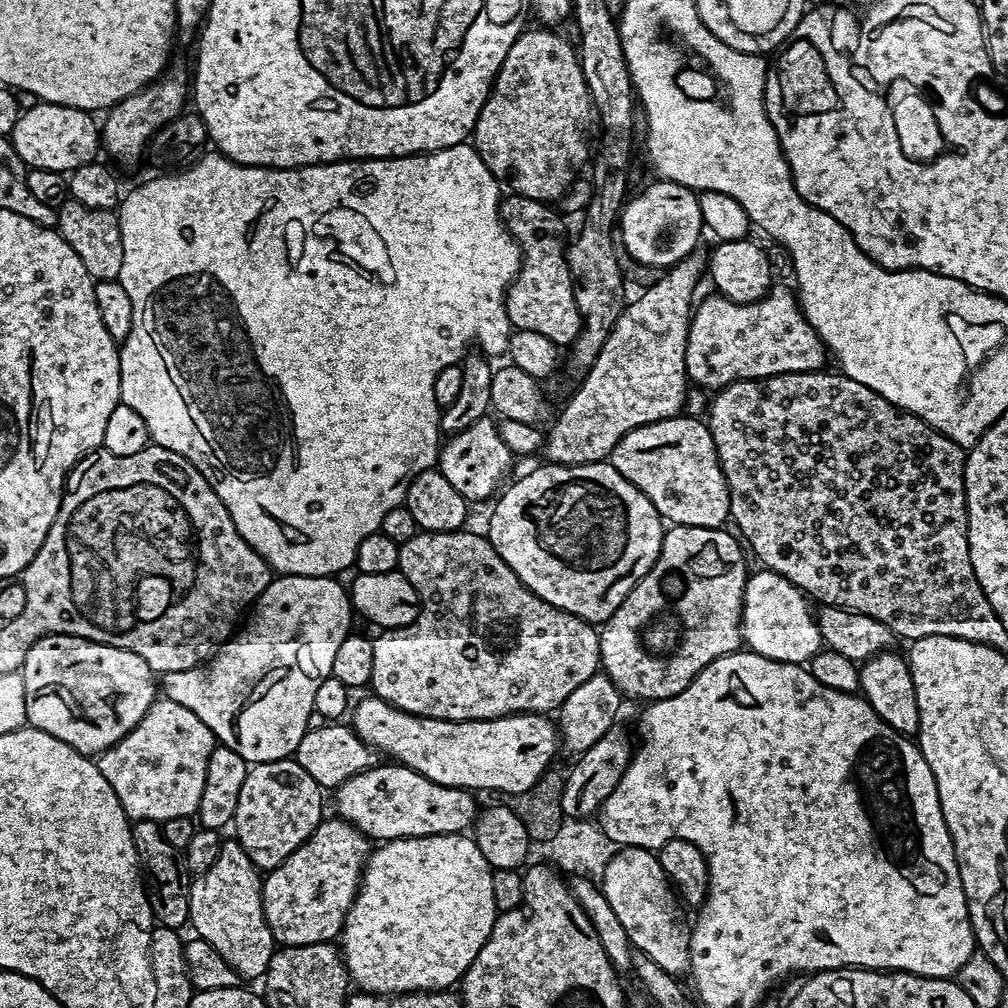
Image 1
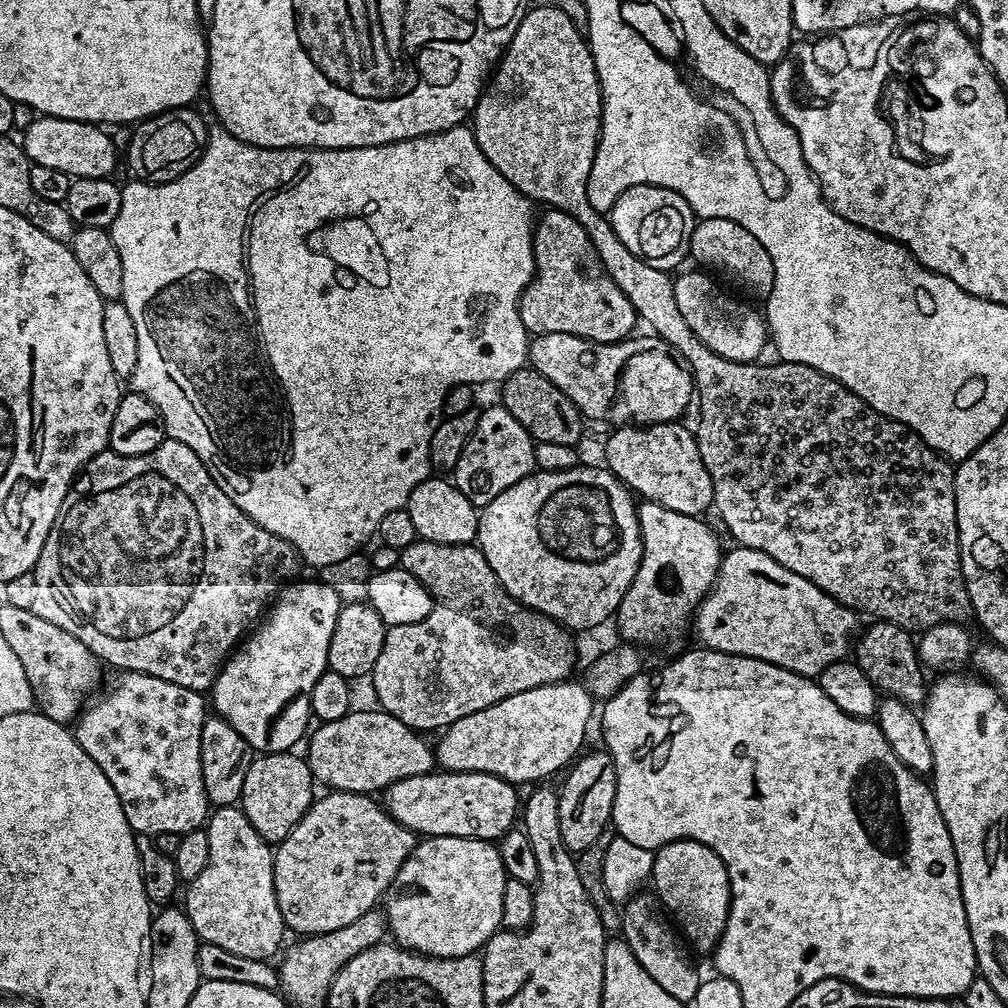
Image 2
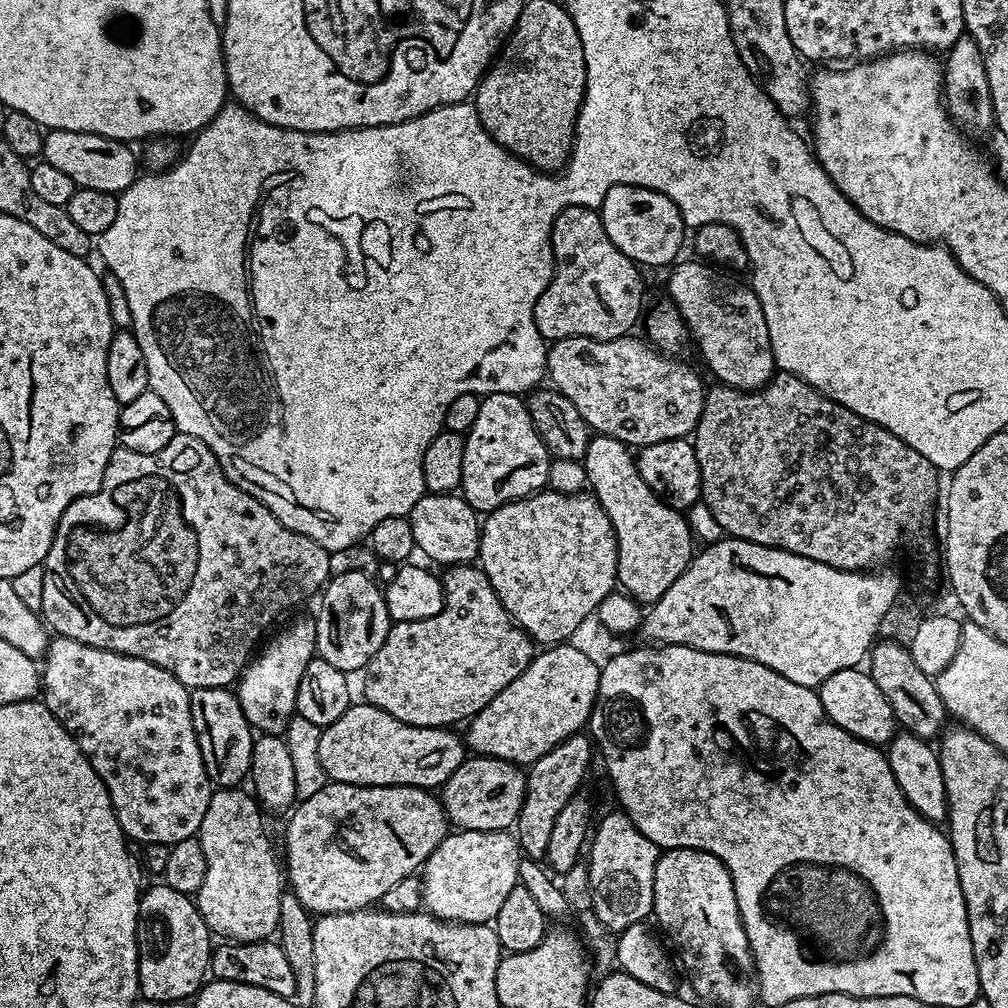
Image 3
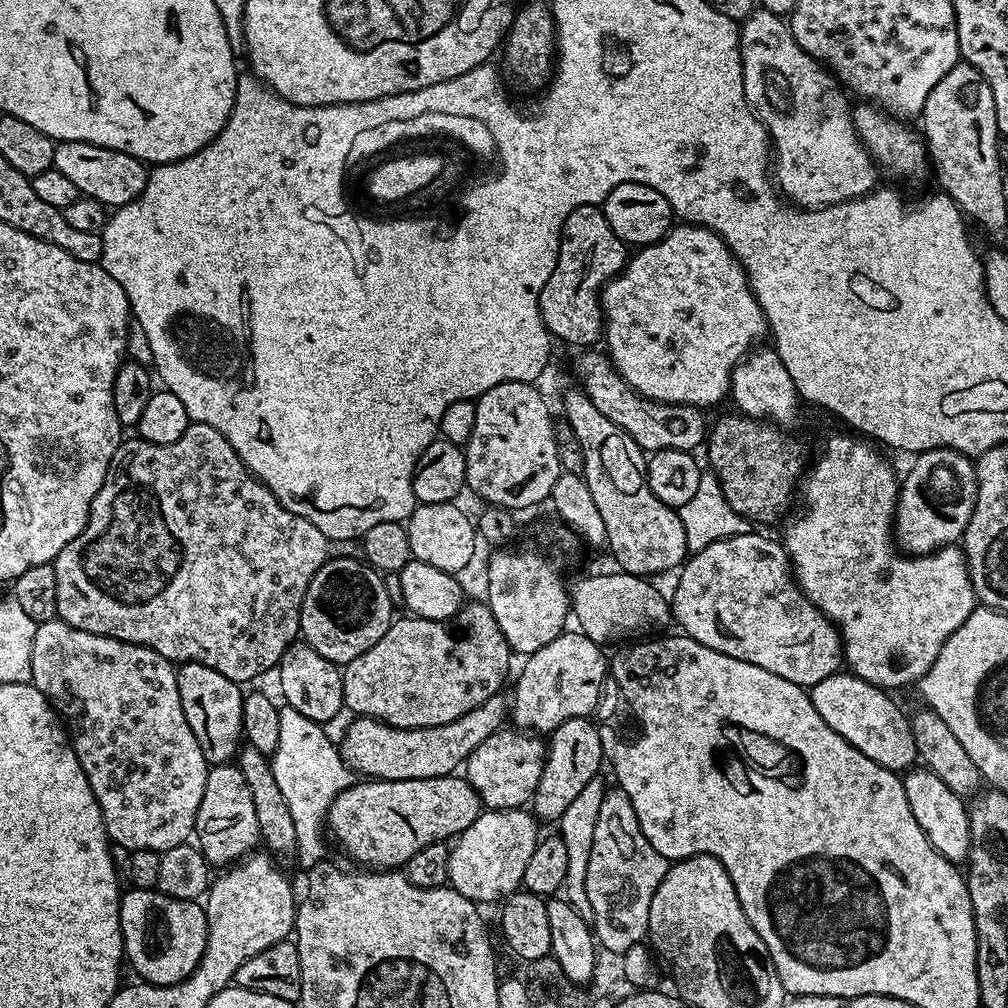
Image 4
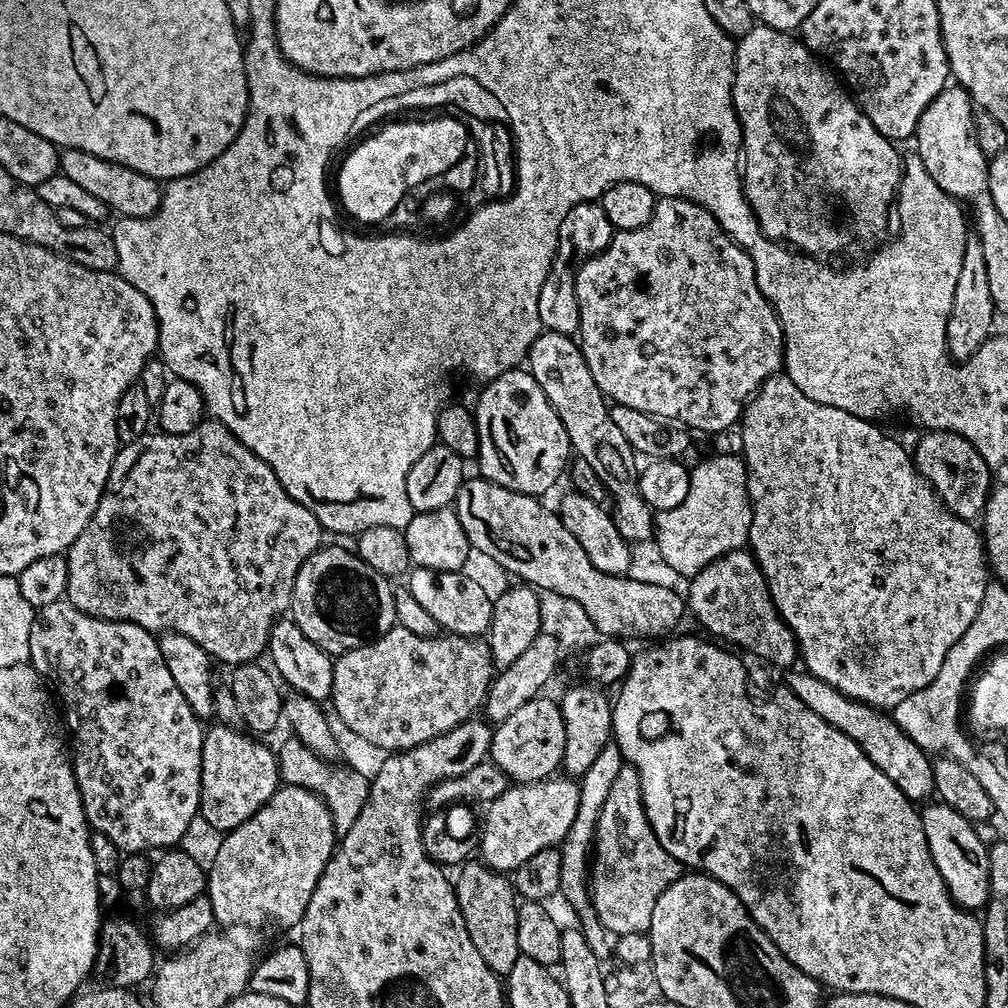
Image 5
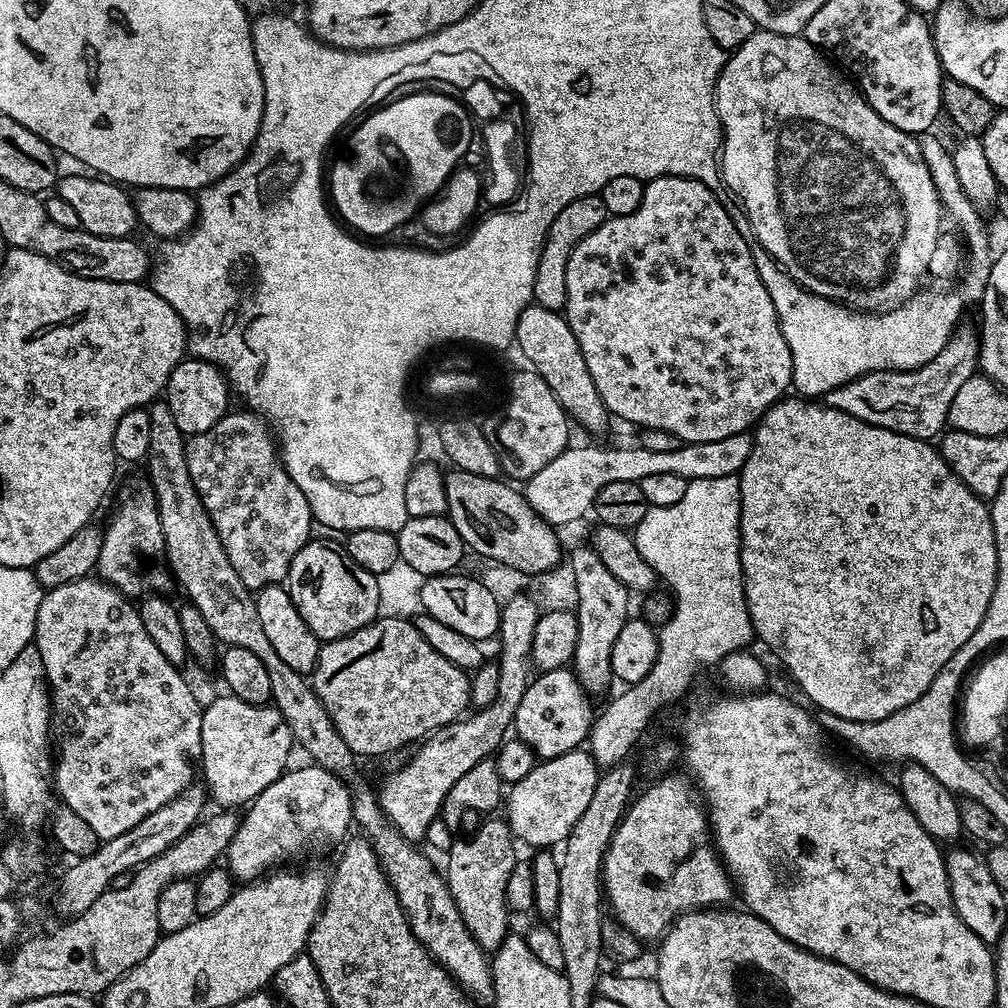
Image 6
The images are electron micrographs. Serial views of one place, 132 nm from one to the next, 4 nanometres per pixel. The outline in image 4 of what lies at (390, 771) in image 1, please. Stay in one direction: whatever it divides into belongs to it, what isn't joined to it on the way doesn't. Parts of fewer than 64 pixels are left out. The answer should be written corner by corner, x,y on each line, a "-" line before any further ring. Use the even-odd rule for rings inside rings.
505,726
500,731
490,734
486,742
482,742
470,753
466,761
466,779
480,795
481,805
488,810
501,808
523,809
524,804
536,795
536,787
542,778
546,744
539,735
525,734
523,731
511,732

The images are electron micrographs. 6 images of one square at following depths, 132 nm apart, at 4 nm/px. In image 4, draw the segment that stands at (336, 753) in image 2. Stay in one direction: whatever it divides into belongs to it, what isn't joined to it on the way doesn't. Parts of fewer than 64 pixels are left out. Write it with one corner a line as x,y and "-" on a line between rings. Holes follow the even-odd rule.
497,694
474,710
459,716
454,722
437,728
397,728
378,718
361,715
344,732
344,741
338,744
339,757
364,778
378,780
421,780
450,776
467,761
468,756
490,734
505,727
510,716
510,700

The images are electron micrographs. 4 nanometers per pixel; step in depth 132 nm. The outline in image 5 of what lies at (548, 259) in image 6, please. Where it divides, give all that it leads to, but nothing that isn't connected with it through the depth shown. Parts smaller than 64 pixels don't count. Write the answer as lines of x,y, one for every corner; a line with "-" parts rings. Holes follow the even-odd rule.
589,202
574,206
570,214
566,214
562,226
558,230
558,246
556,257
552,260
550,270
546,274
546,282
542,282
542,294
538,294
538,318
547,331
572,336
580,331
580,315
578,314
578,294
576,293
576,271
592,256
597,256
612,240
614,229
610,218
606,218
606,210
599,202

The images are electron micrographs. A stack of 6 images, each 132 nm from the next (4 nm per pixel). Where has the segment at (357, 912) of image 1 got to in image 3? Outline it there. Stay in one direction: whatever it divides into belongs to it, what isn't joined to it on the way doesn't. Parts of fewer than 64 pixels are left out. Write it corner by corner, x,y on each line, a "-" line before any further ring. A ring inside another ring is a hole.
463,830
453,831
441,844
438,850
434,850
428,855
428,861
422,869
422,904
427,911
440,920
450,920
453,924
486,924
495,921
498,909
502,907
502,901
518,886
520,878
520,862
522,853
520,845
511,831
507,832
465,832

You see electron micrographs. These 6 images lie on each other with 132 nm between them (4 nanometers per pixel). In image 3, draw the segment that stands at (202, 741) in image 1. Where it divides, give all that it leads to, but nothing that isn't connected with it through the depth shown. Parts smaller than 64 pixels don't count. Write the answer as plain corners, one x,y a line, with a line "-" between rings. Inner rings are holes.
56,636
49,643
48,651
42,657
42,703
48,707
50,714
54,714
54,718
58,718
61,726
75,738
76,745
80,747
82,754
90,762
90,766
94,766
98,778
102,778
110,794
110,802
114,806
114,814
118,818
120,829
129,841
137,840
137,845
140,846
150,843
171,846
186,838
196,836
202,826
202,818
206,818
206,806
210,806
214,786
206,774
206,766
202,762
202,750
198,750
198,738
194,734
194,722
190,718
188,693
189,689
185,688
182,682
178,682
174,674
162,670
162,666
154,662
146,662
142,658
134,658
94,646
86,646
82,642
74,642
74,638

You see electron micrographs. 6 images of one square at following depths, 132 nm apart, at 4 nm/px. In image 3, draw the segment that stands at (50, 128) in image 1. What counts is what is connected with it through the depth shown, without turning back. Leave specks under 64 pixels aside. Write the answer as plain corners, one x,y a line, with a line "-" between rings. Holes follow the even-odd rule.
51,129
44,137
43,163
55,166
69,177
74,178
77,188
106,190
117,194
125,192
138,178
138,156
131,152
122,140
106,138
93,132

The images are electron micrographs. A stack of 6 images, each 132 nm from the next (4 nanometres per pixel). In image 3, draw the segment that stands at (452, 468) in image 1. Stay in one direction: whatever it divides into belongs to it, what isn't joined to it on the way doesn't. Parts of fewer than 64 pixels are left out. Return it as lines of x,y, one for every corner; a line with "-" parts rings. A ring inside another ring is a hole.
489,392
480,401
478,416
464,436
464,457
462,458
462,478
460,488
464,501
475,508
477,513
487,514
503,504
522,500
533,495
548,483
550,453
542,442
538,430
528,413
528,405
517,394

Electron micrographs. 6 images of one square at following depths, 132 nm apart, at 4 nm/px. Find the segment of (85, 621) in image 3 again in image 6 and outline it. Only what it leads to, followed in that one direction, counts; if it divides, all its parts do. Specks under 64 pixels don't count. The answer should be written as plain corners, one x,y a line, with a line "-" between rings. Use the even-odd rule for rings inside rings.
251,410
243,411
229,411
227,416
214,422
210,430
187,437
184,449
190,478
202,498
202,506
206,506
218,530
218,538
222,538
222,546
226,550
226,558
230,558
230,566
238,570
238,578
242,578
249,590
259,590
287,581
294,554
298,554
298,550
302,550
302,546
309,541
314,517
306,494
298,490
298,482
294,482
294,478
290,478
284,468
268,421
-
147,479
132,480
120,492
120,501
116,504
116,513
112,516
108,528
103,529
104,541
102,549
99,551
99,562
97,564
97,575
111,584
129,598
136,598
145,591
144,584
140,581
140,576
136,573
136,568
140,568
144,564
144,560
152,560
158,557
164,551
164,535
162,534
162,526
160,519
156,516
156,496
152,492
152,485

